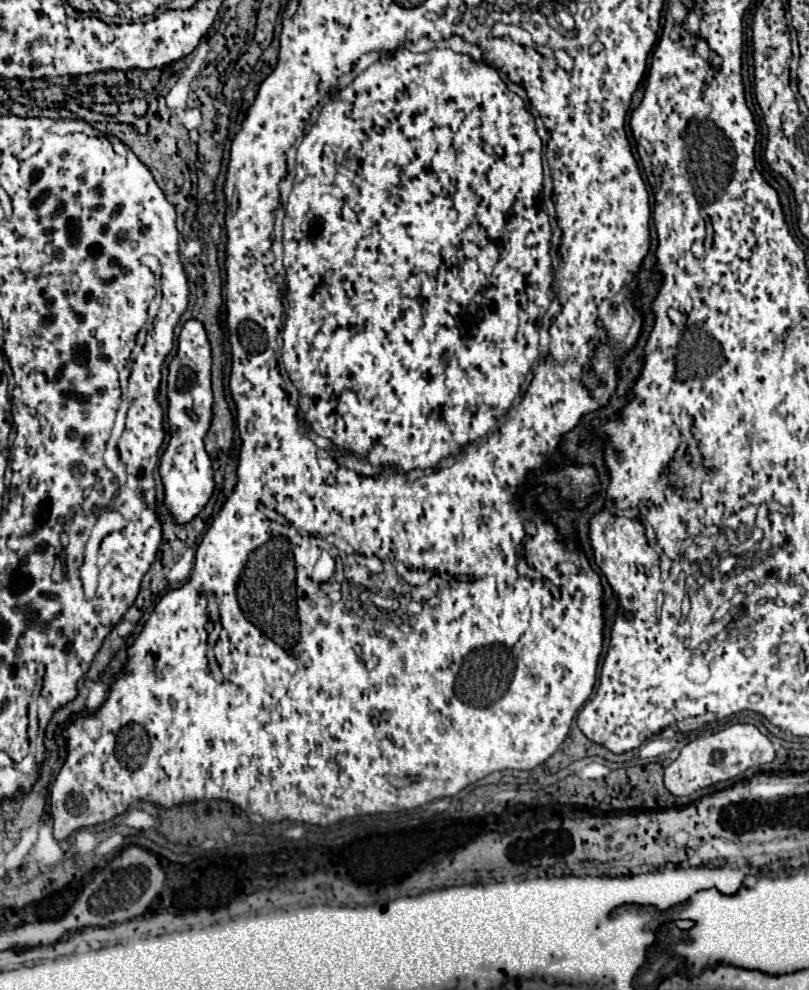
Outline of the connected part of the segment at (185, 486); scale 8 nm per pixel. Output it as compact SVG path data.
M188 320L182 326L180 338L178 338L178 354L168 366L168 370L170 370L170 374L168 374L168 422L170 422L172 438L160 460L160 476L164 482L164 490L166 490L164 502L166 502L166 508L174 514L178 524L192 520L204 508L204 504L210 500L210 496L214 492L214 470L212 470L212 462L204 448L204 438L206 438L206 432L212 422L210 366L212 366L212 356L210 356L210 342L208 342L204 324L200 320Z

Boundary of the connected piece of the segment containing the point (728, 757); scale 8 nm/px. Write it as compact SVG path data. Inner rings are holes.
M734 724L724 728L722 732L700 736L686 744L680 756L666 768L664 772L664 786L674 796L688 796L696 790L708 788L716 782L730 780L748 768L761 767L774 760L774 746L772 742L752 724Z

